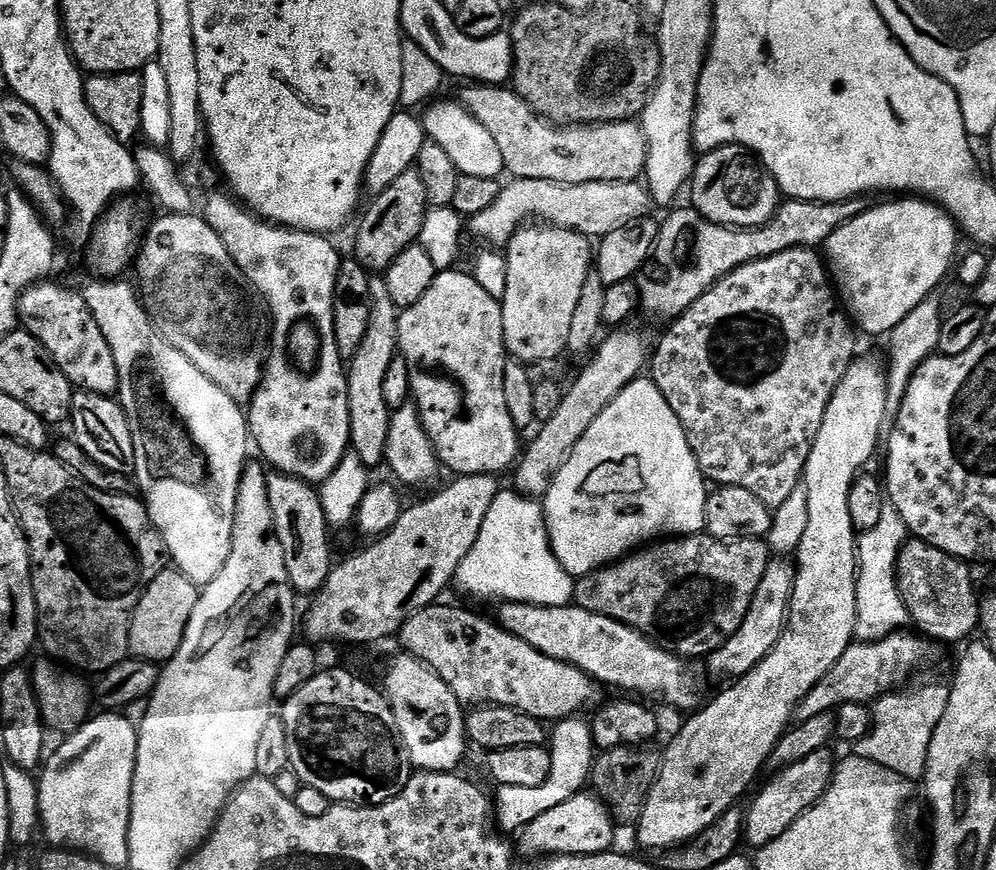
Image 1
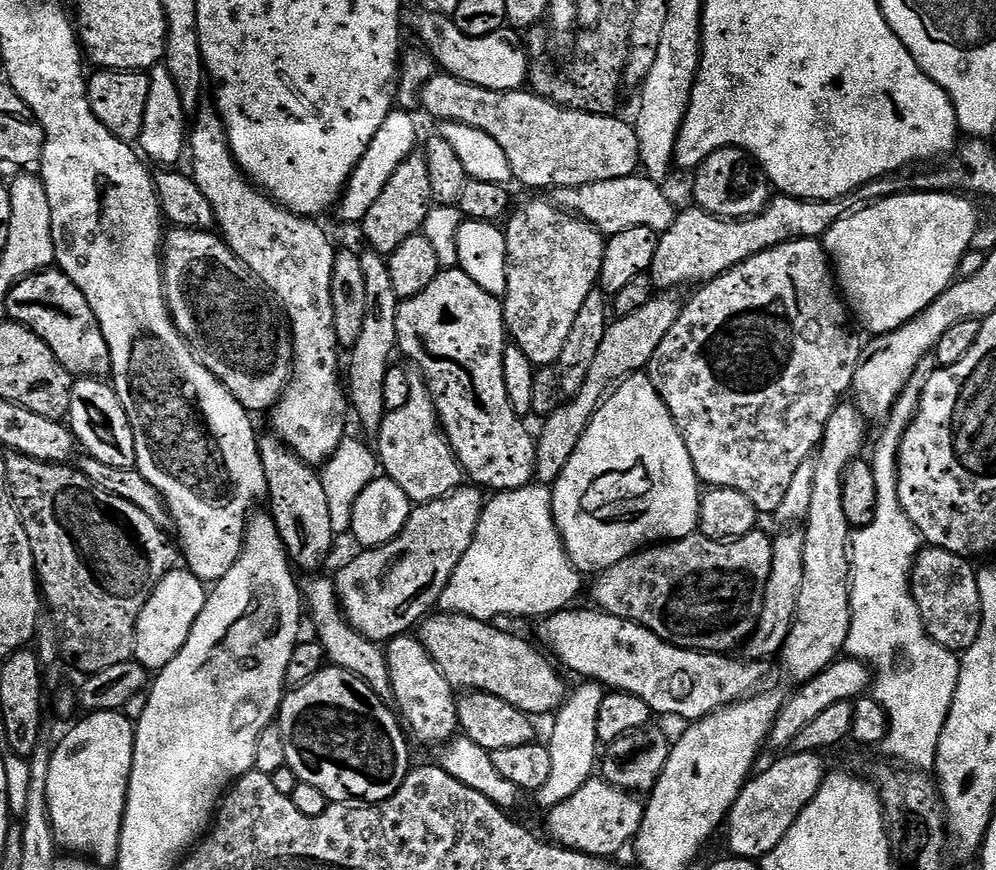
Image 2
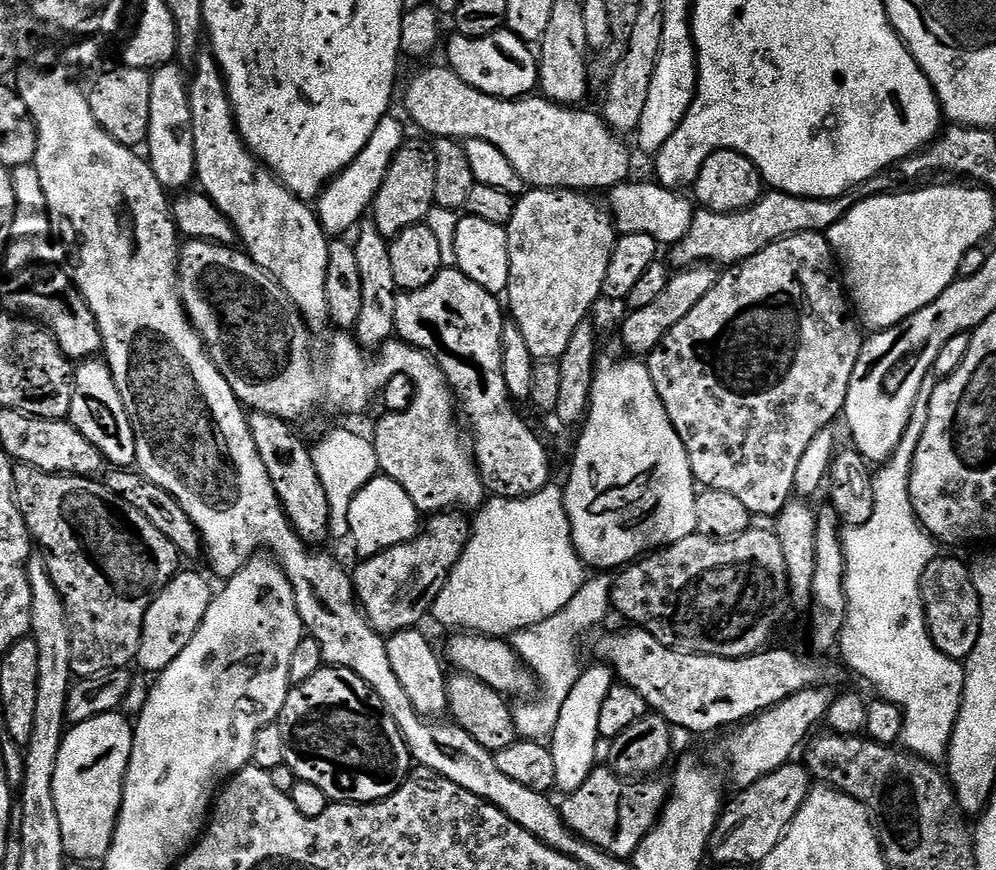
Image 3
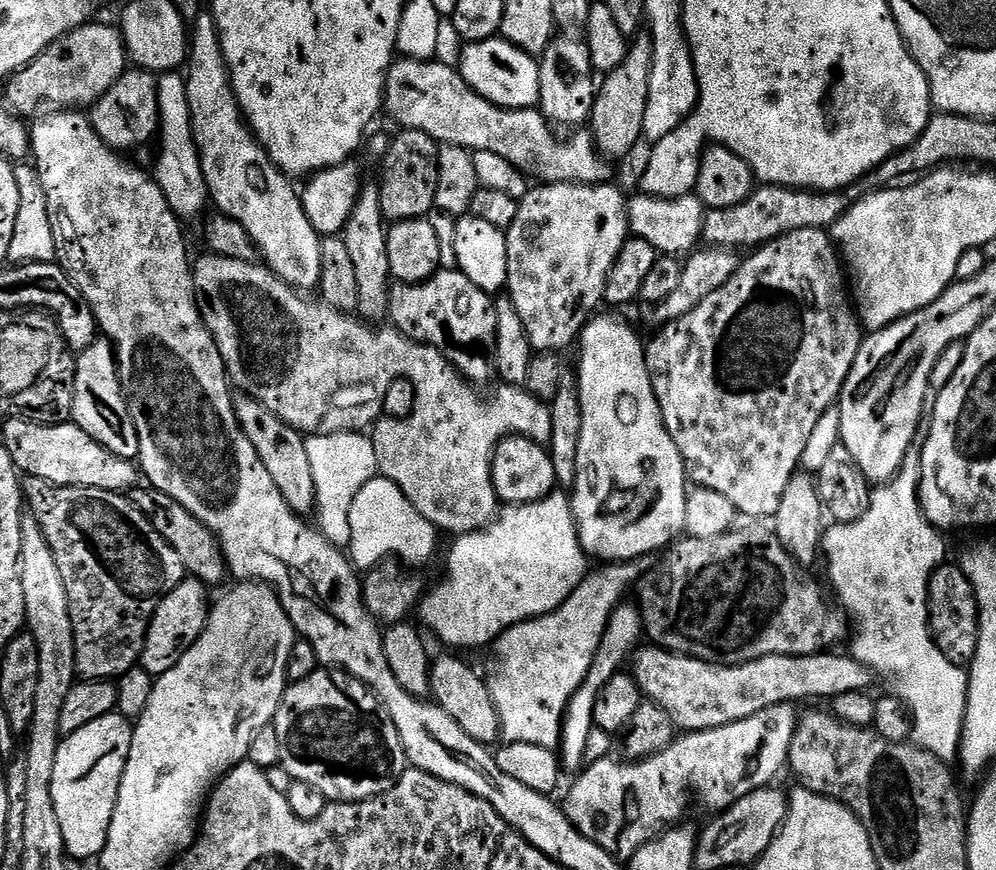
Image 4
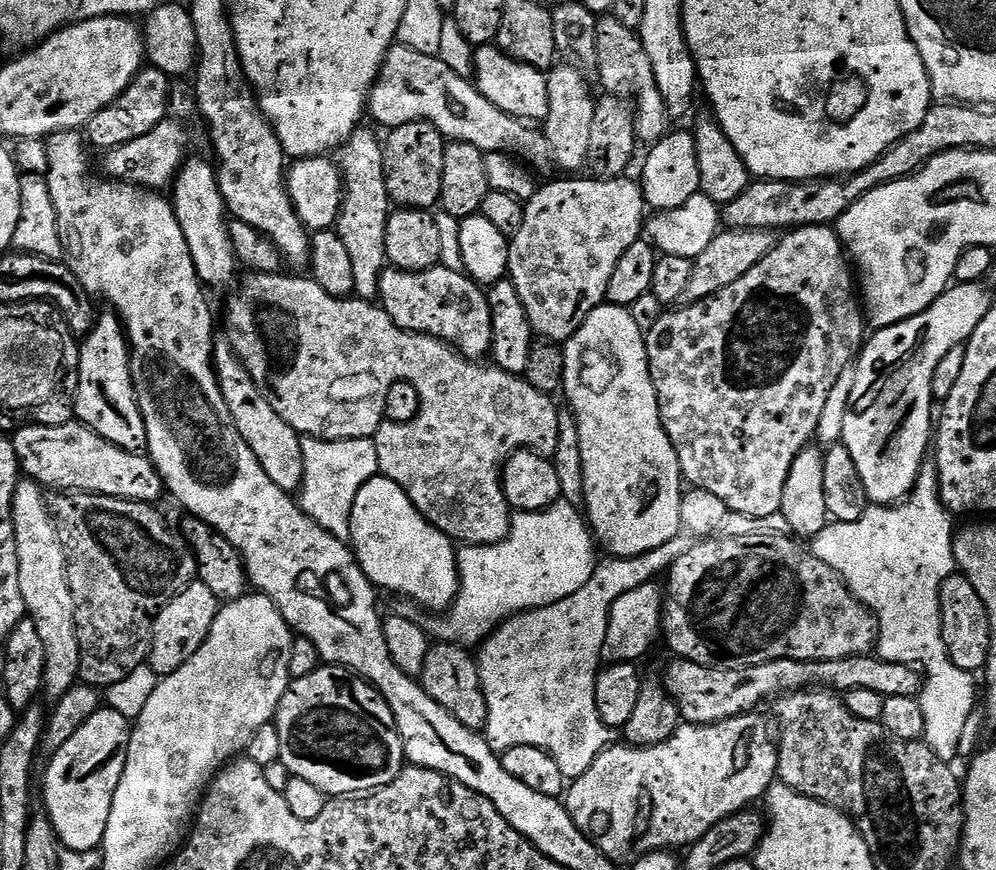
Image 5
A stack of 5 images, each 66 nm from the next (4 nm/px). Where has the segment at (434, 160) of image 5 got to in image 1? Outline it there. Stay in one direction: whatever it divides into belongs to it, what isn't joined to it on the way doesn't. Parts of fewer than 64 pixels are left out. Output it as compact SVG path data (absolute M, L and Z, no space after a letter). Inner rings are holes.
M415 167L407 168L371 203L368 213L360 220L360 229L356 232L354 256L369 273L383 274L387 272L390 262L394 262L394 258L398 258L402 250L417 243L422 234L422 222L426 222L430 207L426 198L426 185L422 183L422 174L418 174Z

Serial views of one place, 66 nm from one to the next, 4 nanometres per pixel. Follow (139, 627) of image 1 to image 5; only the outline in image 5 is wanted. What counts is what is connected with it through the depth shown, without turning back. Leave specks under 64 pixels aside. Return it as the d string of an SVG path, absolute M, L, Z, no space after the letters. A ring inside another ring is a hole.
M194 582L179 592L156 615L152 624L152 651L148 654L147 663L152 665L157 676L163 678L174 674L174 670L181 668L200 649L202 642L206 642L221 607L221 601L216 599L216 595L205 584Z

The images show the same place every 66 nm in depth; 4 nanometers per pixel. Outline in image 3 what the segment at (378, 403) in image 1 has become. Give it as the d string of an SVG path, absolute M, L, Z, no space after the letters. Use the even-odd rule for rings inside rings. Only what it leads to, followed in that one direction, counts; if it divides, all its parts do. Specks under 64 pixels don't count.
M371 222L361 223L355 236L356 240L354 239L352 249L354 255L358 257L358 271L362 277L362 315L356 323L354 337L361 348L376 350L396 336L398 289L394 282L394 273L390 262L390 250L388 249L390 242Z

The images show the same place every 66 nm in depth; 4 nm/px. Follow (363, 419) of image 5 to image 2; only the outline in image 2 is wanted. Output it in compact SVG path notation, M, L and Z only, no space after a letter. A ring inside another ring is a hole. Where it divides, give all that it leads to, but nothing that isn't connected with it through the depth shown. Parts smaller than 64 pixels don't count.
M172 228L162 245L164 301L172 322L191 346L196 357L238 398L250 414L267 413L276 407L292 378L294 348L287 339L276 340L276 312L273 297L260 279L228 249L219 235ZM412 372L409 373L408 381L410 398L399 412L385 413L382 426L376 433L376 453L383 473L402 487L409 500L414 504L427 504L461 487L465 483L466 473L452 455L452 448L440 426L424 377Z

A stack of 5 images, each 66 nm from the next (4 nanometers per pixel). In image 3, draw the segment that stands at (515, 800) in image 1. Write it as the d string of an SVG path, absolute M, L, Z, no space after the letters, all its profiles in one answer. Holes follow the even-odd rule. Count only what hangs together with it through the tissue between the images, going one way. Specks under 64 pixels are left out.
M596 662L593 668L585 667L581 671L578 682L574 682L574 690L562 702L562 714L558 714L558 726L554 726L550 737L550 747L554 758L554 774L556 788L561 793L577 792L590 778L593 768L597 767L596 743L601 743L602 737L598 730L598 718L602 714L602 701L610 694L614 683L614 673L607 664Z

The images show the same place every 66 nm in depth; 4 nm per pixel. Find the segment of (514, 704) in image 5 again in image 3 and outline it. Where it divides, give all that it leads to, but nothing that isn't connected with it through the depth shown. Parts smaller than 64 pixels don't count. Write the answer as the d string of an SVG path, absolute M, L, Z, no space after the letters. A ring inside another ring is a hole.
M608 574L593 576L596 576L593 580L592 577L585 579L578 594L574 594L574 598L570 598L570 602L566 602L566 606L562 606L558 614L546 618L546 622L524 628L511 637L512 647L538 681L539 695L521 703L524 705L515 709L516 731L525 740L544 742L551 737L554 726L558 726L558 714L562 714L562 702L566 702L570 690L574 690L574 682L578 682L582 671L580 648L576 643L587 632L594 631L607 618L608 612L613 611L613 577ZM541 694L544 696L540 696Z

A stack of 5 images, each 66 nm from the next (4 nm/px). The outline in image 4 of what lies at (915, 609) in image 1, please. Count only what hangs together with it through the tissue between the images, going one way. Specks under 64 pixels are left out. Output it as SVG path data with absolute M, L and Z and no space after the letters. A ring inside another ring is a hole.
M945 562L932 573L928 583L928 618L938 650L942 650L950 662L961 666L971 665L978 650L980 607L970 578L966 578L964 571L955 563Z

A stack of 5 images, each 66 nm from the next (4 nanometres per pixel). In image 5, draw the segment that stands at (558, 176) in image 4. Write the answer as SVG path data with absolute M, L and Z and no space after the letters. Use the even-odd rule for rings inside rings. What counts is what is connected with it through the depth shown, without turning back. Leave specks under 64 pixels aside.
M397 43L388 49L384 64L368 96L366 109L384 130L410 122L433 124L445 141L470 142L485 154L501 152L523 162L529 169L553 167L552 155L543 131L531 123L514 118L490 102L471 79L459 76L440 56L418 54Z

